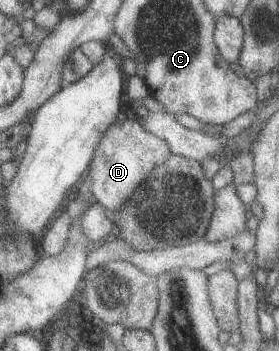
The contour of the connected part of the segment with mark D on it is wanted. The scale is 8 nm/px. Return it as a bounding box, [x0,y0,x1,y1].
[84,116,170,213]

